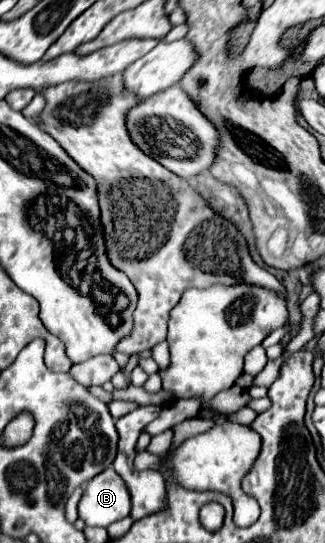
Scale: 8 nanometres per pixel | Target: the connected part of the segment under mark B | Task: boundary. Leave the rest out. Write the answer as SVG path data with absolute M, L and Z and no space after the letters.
M113 466L91 478L79 500L79 516L87 526L109 526L131 512L131 496L125 480L117 476Z

